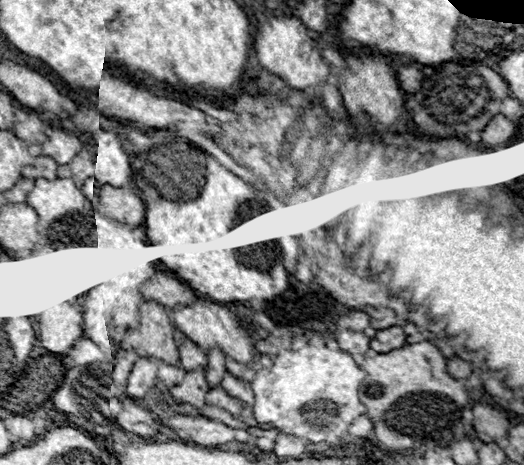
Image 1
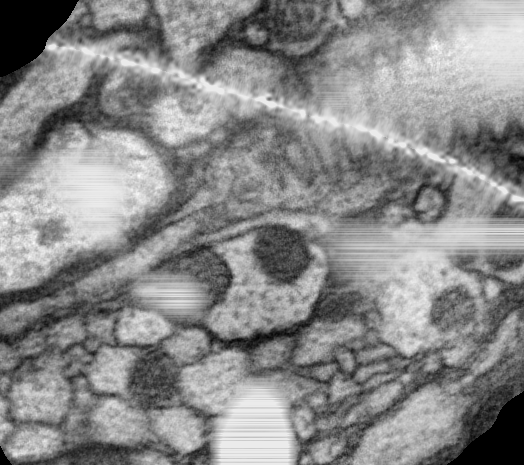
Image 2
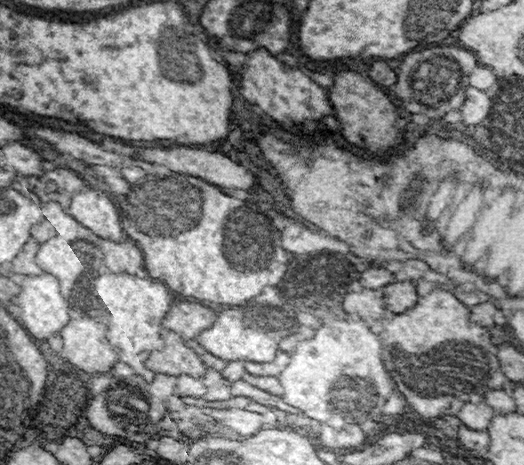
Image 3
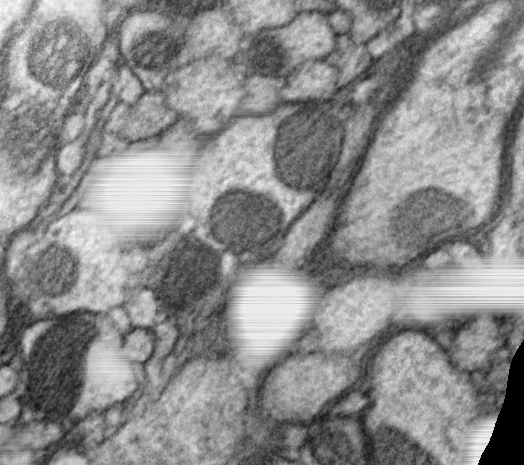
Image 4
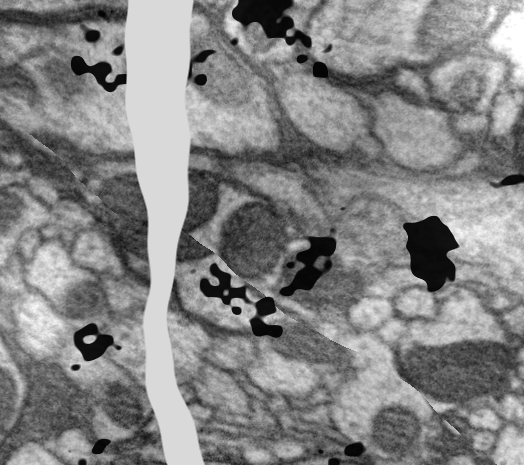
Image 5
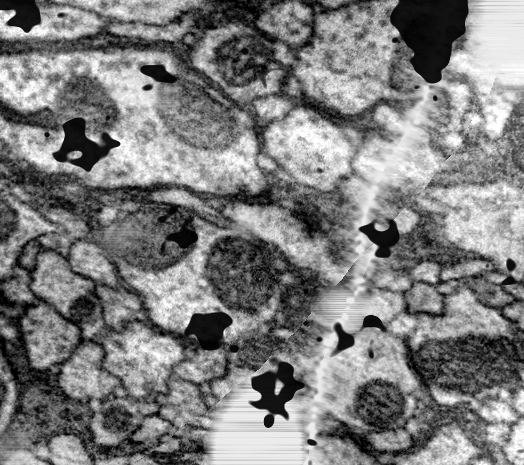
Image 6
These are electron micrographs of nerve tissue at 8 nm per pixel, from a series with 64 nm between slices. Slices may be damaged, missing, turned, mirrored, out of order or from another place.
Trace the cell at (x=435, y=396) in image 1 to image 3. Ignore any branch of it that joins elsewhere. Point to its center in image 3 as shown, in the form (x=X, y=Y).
(x=432, y=351)

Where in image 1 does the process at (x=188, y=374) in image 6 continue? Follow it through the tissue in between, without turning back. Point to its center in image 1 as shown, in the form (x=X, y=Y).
(x=160, y=286)

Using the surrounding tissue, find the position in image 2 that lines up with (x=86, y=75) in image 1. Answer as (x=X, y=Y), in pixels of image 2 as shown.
(x=38, y=269)

